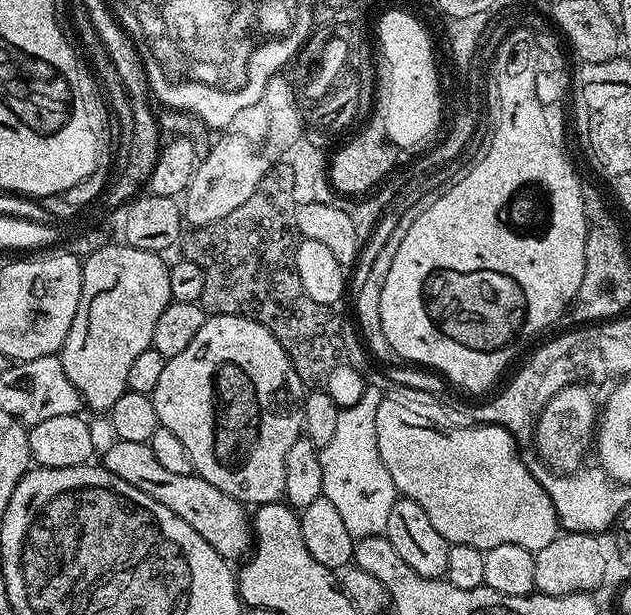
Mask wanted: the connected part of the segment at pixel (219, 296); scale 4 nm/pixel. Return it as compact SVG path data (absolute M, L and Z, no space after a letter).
M288 167L272 171L261 179L261 183L257 183L253 195L249 195L249 199L245 199L245 203L237 207L237 211L229 211L225 219L217 219L208 225L192 228L191 234L188 232L182 238L181 257L182 260L197 263L197 267L201 267L205 275L205 291L201 302L204 313L217 317L247 317L251 321L261 323L261 327L269 330L277 339L277 343L281 343L304 386L329 395L329 399L333 399L341 407L352 406L361 399L362 393L369 385L366 380L363 381L358 367L351 362L347 337L343 334L343 321L335 314L336 310L330 305L313 303L313 299L305 295L305 287L301 287L301 275L297 275L295 266L296 208L293 171Z

